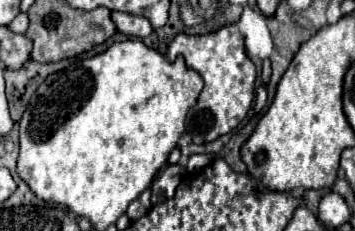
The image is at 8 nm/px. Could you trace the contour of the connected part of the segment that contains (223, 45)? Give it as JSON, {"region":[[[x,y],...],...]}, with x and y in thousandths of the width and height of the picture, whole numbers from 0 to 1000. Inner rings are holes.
{"region":[[[668,104],[628,113],[623,130],[572,156],[493,156],[476,190],[470,260],[487,268],[499,242],[515,242],[527,294],[549,303],[577,355],[555,450],[527,494],[527,580],[544,597],[544,623],[600,615],[606,597],[668,554],[707,468],[724,329],[718,277],[690,234],[690,173]]]}

